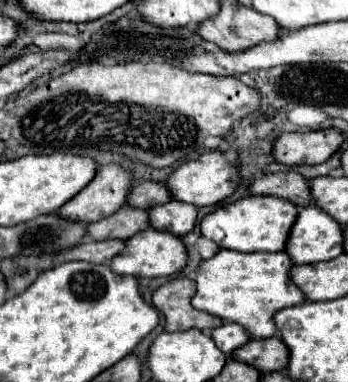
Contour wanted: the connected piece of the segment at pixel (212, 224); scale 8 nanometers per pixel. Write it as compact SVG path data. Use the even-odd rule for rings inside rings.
M250 195L236 203L218 207L214 213L206 215L200 223L202 235L218 243L222 249L234 251L284 251L288 243L290 229L296 221L298 209L294 203L280 197Z

